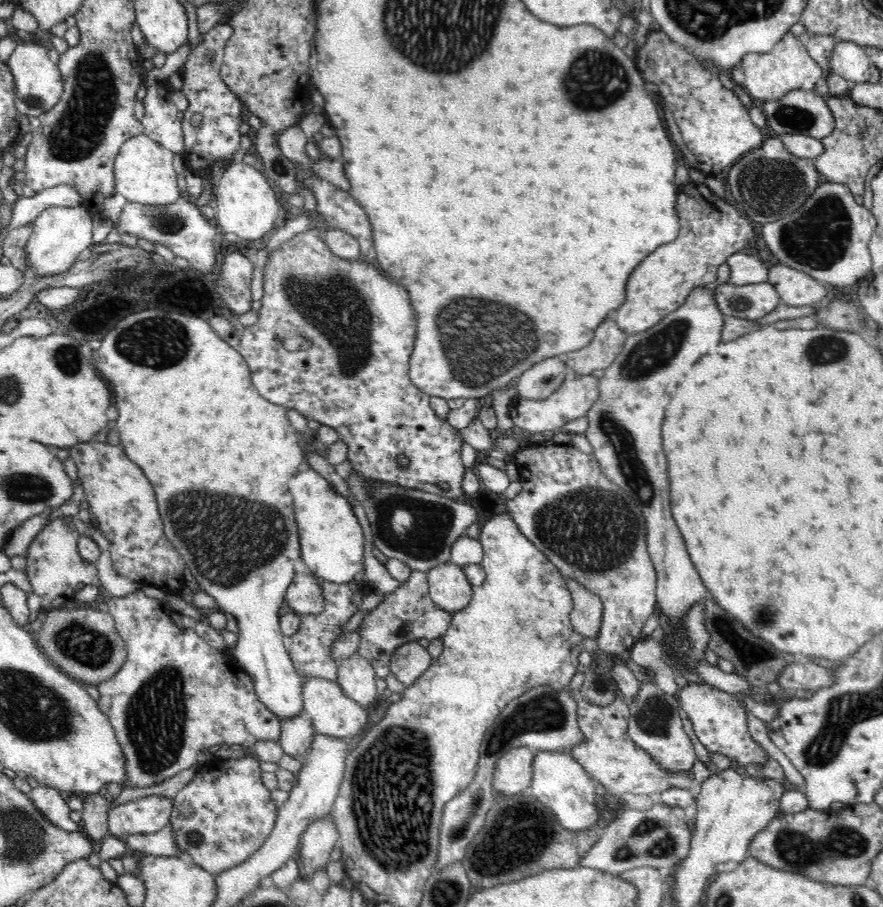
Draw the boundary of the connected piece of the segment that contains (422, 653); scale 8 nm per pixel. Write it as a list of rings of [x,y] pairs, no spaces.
[[[408,642],[398,646],[390,656],[390,670],[406,686],[414,684],[428,668],[432,656],[423,643]]]

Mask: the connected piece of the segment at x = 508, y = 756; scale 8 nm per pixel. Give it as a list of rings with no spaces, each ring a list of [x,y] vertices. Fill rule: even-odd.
[[[516,746],[504,751],[492,772],[493,787],[499,794],[508,796],[527,792],[532,782],[532,764],[532,749]]]

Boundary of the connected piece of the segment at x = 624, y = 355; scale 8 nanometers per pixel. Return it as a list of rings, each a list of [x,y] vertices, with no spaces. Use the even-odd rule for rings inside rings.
[[[705,287],[694,288],[684,304],[674,312],[670,312],[668,316],[664,316],[657,326],[650,331],[627,336],[624,347],[613,364],[606,368],[602,377],[598,378],[599,398],[586,412],[589,425],[584,434],[593,447],[593,454],[602,468],[602,473],[635,499],[646,520],[647,551],[656,571],[657,606],[655,610],[660,608],[663,611],[663,617],[660,620],[661,628],[655,630],[653,636],[662,642],[665,662],[670,665],[670,659],[678,661],[688,671],[696,672],[708,684],[724,692],[741,695],[750,690],[750,683],[746,679],[734,673],[726,673],[718,667],[712,667],[706,660],[691,660],[687,640],[681,636],[683,633],[681,616],[692,608],[692,604],[704,600],[708,595],[708,590],[688,554],[683,536],[670,511],[668,460],[662,448],[662,424],[666,418],[664,416],[666,406],[670,404],[670,392],[676,390],[676,386],[679,386],[685,374],[693,369],[702,357],[713,353],[722,342],[725,314],[716,305],[715,291]]]

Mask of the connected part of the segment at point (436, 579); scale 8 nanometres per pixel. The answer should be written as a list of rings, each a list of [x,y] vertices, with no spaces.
[[[452,562],[438,564],[426,572],[432,600],[446,613],[465,610],[472,600],[472,588],[463,567]]]

